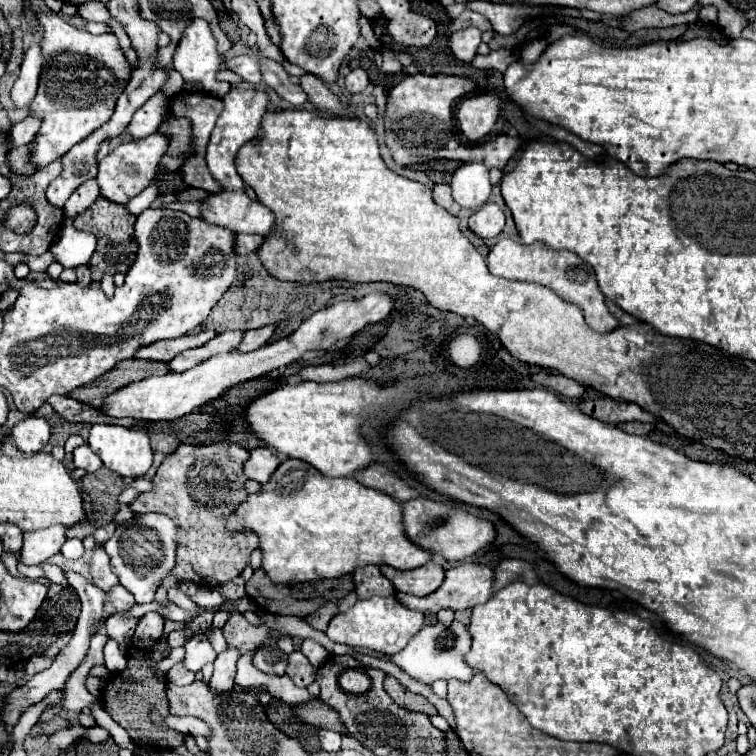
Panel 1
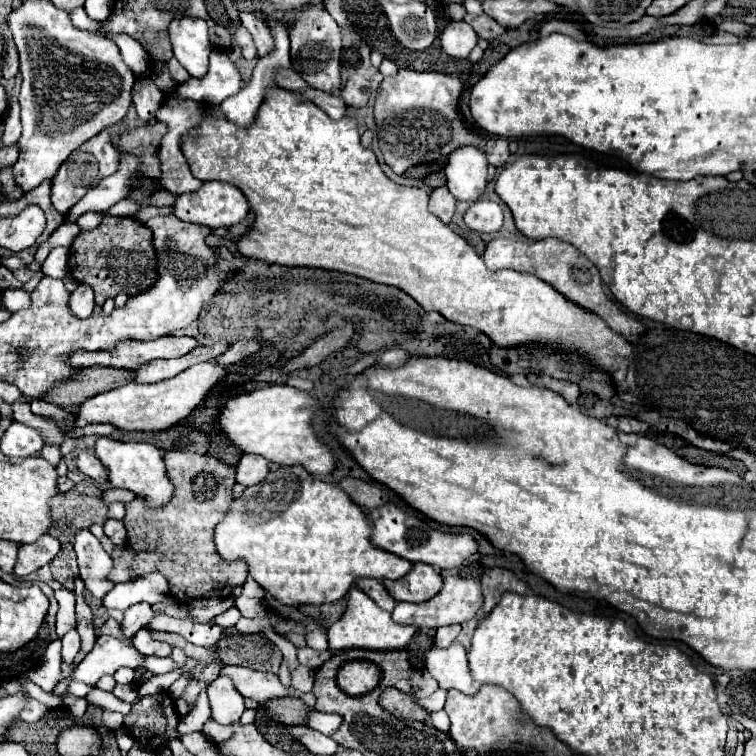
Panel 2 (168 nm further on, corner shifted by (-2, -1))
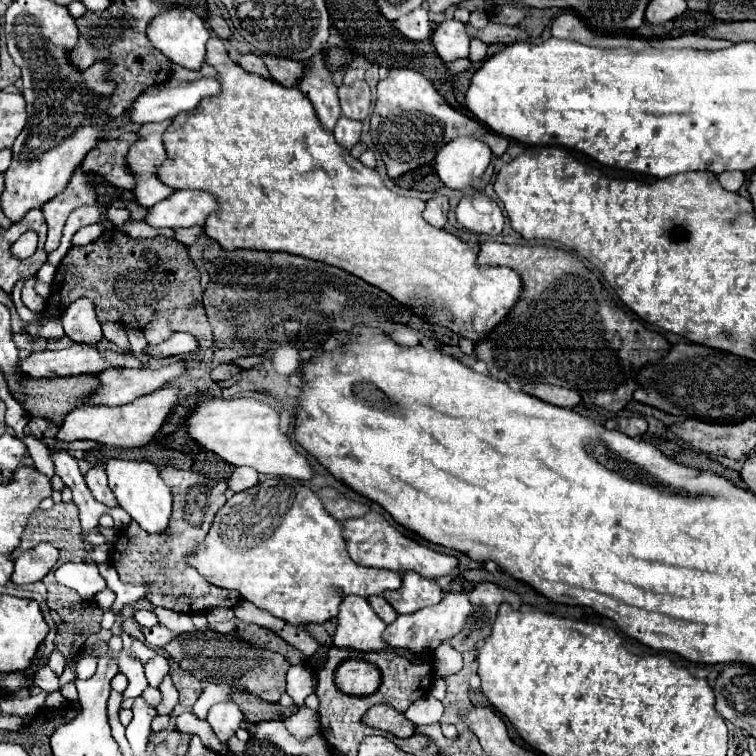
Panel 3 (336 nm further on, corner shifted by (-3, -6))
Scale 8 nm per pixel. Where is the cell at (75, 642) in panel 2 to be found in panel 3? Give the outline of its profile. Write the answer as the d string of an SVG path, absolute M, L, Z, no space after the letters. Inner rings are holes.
M41 667L33 677L33 685L45 693L51 693L59 689L59 677L49 667Z

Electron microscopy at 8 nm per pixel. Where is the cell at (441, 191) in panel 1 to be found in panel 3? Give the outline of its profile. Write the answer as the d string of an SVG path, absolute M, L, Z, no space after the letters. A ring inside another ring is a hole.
M435 195L427 201L427 207L423 211L423 219L429 223L429 225L435 225L435 227L443 227L447 223L447 209L449 209L449 203L447 203L447 197L445 195Z

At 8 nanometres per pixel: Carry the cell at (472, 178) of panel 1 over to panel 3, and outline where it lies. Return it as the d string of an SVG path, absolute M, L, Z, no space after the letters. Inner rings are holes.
M459 137L437 151L435 171L447 187L465 191L473 179L485 173L491 157L491 149L481 139Z

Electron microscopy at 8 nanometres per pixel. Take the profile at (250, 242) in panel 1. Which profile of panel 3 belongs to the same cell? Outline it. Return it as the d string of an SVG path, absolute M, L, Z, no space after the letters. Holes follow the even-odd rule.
M187 227L187 229L175 229L175 233L173 233L173 239L177 239L177 241L181 241L183 245L193 245L193 243L197 243L197 239L199 239L199 235L201 235L203 231L201 231L201 227Z

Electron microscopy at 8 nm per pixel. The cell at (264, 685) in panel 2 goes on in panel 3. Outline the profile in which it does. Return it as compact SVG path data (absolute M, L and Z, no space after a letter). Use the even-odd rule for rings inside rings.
M209 683L209 685L205 687L205 691L201 693L201 697L197 699L197 703L193 705L193 713L195 713L195 717L197 717L197 719L207 719L207 711L209 711L215 703L221 703L221 701L229 699L229 695L235 693L235 691L239 691L239 689Z

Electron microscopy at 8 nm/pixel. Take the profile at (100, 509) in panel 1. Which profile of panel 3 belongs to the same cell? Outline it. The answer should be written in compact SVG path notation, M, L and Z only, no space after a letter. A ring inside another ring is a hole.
M57 503L53 505L49 511L41 511L41 509L35 509L29 517L29 523L25 527L25 533L21 537L21 543L19 547L11 553L11 559L15 560L27 549L39 545L39 543L51 543L53 547L59 549L61 557L59 557L56 565L65 564L67 562L82 562L84 556L84 544L80 537L80 520L77 517L77 507L75 503Z

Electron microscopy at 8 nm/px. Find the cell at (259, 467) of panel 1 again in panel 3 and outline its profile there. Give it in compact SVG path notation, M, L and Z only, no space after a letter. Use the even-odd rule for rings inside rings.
M235 467L231 477L227 479L227 485L231 491L239 493L239 491L255 487L257 481L259 481L259 473L255 473L251 467Z

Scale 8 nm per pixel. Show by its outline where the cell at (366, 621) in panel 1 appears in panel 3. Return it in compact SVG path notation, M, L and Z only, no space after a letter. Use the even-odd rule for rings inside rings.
M349 595L339 605L337 631L333 637L335 647L357 651L383 651L387 645L381 635L387 625L373 613L365 597Z

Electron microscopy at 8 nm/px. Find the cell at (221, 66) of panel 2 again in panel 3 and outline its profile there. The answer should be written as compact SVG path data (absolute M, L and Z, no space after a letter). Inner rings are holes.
M213 77L199 81L177 81L167 79L159 87L151 87L133 101L129 109L129 121L137 125L159 123L173 119L181 111L191 111L203 97L219 93L219 83Z

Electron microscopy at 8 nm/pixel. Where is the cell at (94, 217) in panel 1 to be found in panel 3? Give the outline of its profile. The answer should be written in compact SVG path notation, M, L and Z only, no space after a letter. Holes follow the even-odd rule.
M109 229L109 231L103 231L103 235L97 241L83 247L73 247L63 257L51 285L51 295L47 297L45 317L61 317L61 309L67 309L79 297L87 297L95 305L99 323L115 321L123 327L143 331L159 315L169 319L169 325L173 331L189 331L199 339L201 347L211 347L213 333L211 333L205 309L201 305L201 293L203 289L199 285L199 271L195 269L187 253L187 247L183 243L175 239L171 241L161 235L153 239L129 239L121 231Z

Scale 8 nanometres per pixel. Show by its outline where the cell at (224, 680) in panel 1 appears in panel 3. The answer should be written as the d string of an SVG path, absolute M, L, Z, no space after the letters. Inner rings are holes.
M223 701L223 703L217 703L215 707L211 707L211 711L207 715L207 721L213 727L217 739L223 745L227 745L229 739L239 729L239 723L243 721L243 713L239 711L239 707L235 707L235 703Z

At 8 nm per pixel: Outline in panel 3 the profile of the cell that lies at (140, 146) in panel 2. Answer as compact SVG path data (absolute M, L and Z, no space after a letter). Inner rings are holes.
M125 133L119 139L97 141L97 145L83 159L81 171L101 175L119 189L133 189L135 177L127 171L125 155L131 143L135 143L135 139L137 139L135 133Z

